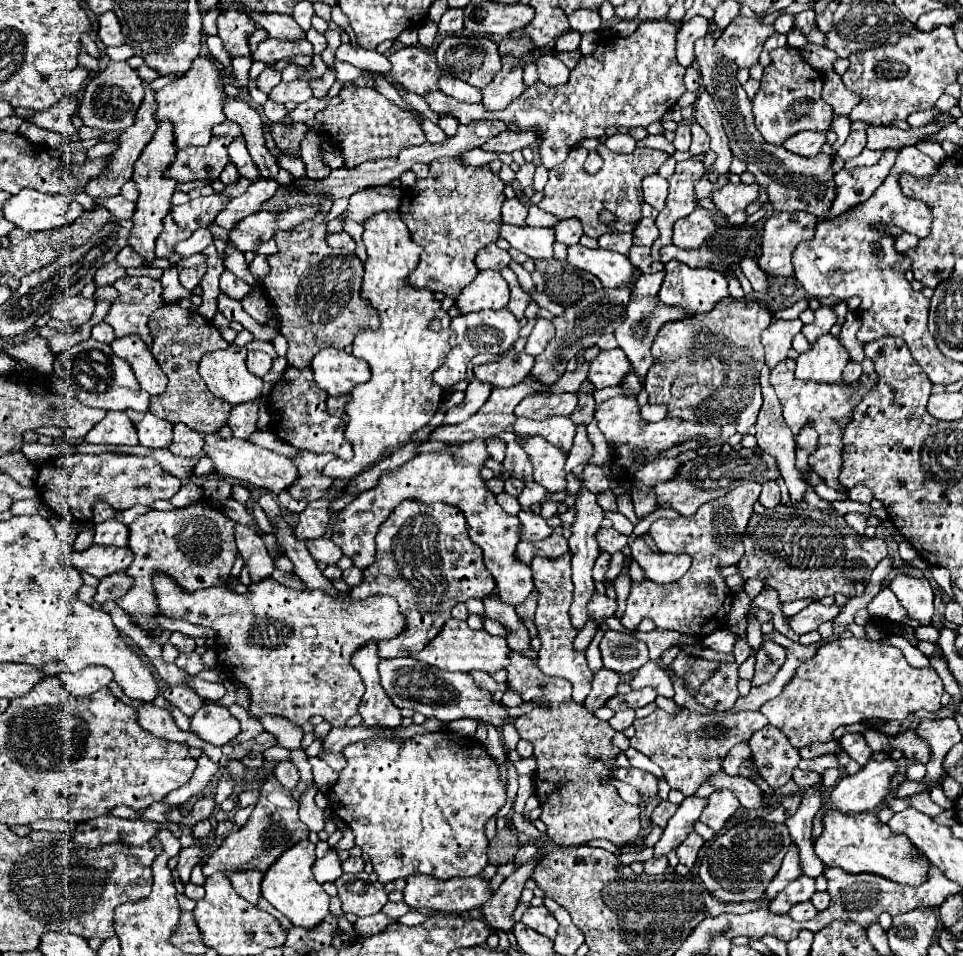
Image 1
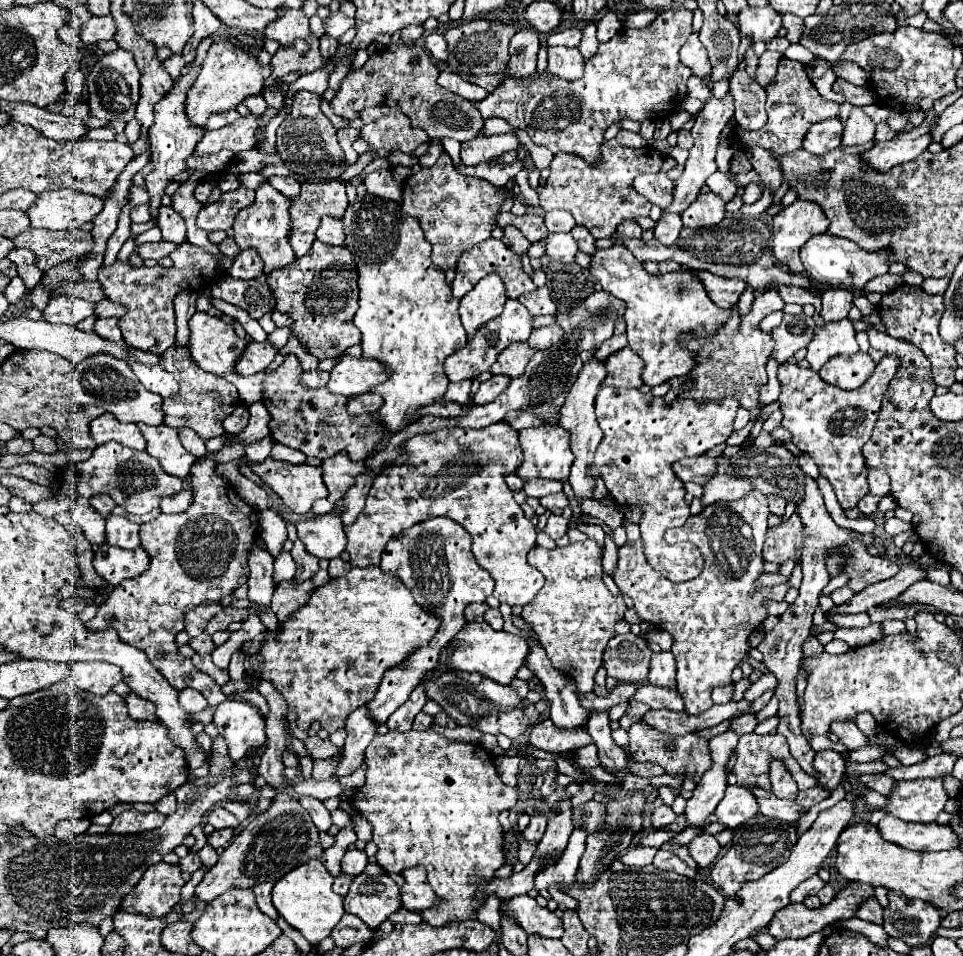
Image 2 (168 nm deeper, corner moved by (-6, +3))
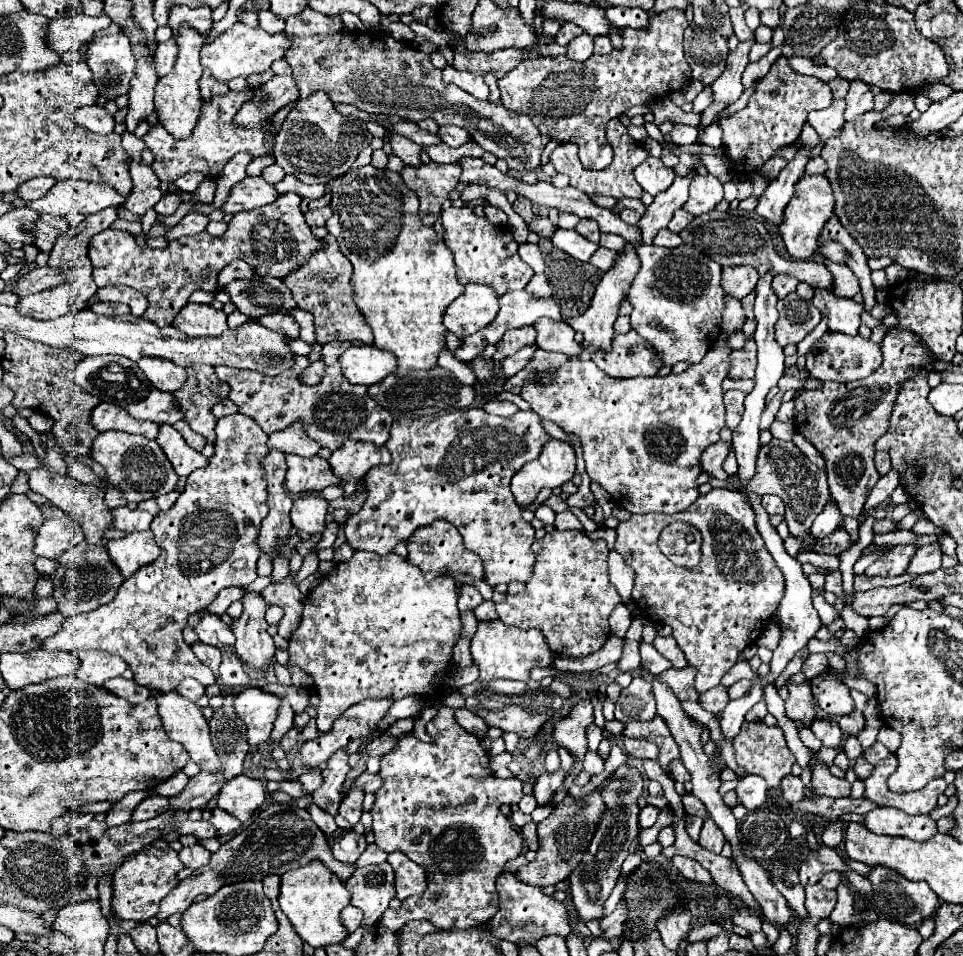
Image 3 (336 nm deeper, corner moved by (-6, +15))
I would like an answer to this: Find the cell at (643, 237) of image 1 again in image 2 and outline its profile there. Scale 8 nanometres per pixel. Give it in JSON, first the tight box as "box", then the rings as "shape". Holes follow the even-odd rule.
{"box":[654,212,682,246],"shape":[[[662,212],[662,218],[658,220],[656,228],[654,228],[654,234],[656,234],[656,240],[660,240],[662,244],[670,246],[678,240],[680,236],[680,230],[682,230],[682,220],[678,214],[668,214],[668,212]]]}

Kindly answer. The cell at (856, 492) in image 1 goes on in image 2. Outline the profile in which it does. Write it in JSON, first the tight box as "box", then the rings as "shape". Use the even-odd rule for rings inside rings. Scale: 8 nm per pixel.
{"box":[868,470,890,496],"shape":[[[870,470],[868,482],[870,482],[870,494],[878,494],[878,496],[890,494],[890,480],[884,470]]]}

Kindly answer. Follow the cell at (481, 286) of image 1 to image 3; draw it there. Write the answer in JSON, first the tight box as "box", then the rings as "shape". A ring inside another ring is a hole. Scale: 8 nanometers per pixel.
{"box":[444,284,498,338],"shape":[[[466,284],[460,298],[456,298],[446,314],[444,326],[458,334],[458,338],[470,336],[472,332],[482,330],[496,318],[498,312],[498,294],[488,284]]]}

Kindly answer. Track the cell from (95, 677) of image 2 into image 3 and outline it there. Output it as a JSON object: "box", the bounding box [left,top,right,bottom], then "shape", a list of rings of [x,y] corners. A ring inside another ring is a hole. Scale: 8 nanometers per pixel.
{"box":[76,650,128,686],"shape":[[[80,650],[76,652],[76,656],[80,658],[78,678],[94,686],[102,686],[106,680],[122,676],[122,672],[128,668],[128,664],[116,654],[106,654],[98,650]]]}

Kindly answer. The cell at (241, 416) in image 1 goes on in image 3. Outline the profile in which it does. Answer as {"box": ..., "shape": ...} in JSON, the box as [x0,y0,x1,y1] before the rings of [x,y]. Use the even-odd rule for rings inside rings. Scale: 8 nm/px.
{"box":[212,400,238,418],"shape":[[[220,400],[220,404],[216,404],[214,408],[212,408],[212,414],[216,416],[216,418],[222,418],[222,416],[230,416],[230,414],[234,414],[234,412],[238,412],[238,408],[236,408],[236,404],[232,402],[232,400]]]}

